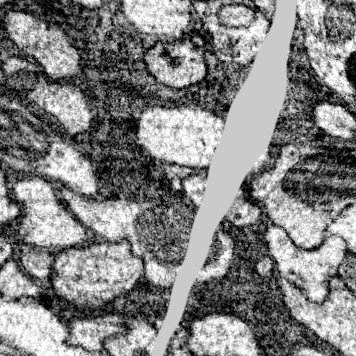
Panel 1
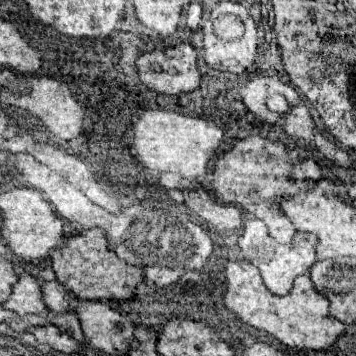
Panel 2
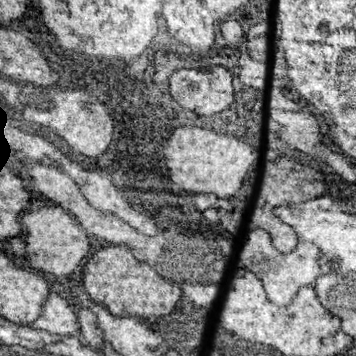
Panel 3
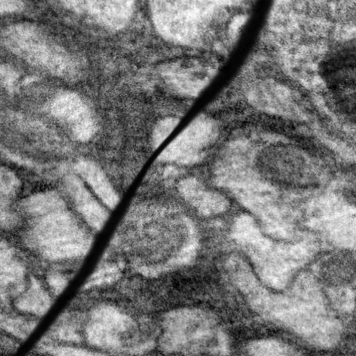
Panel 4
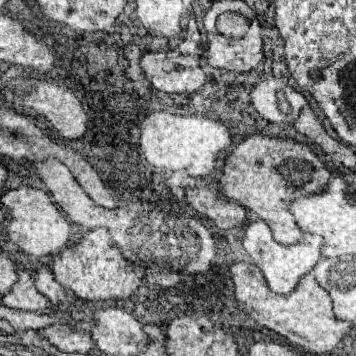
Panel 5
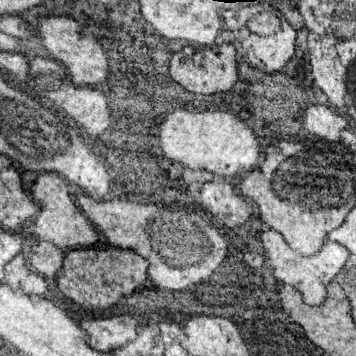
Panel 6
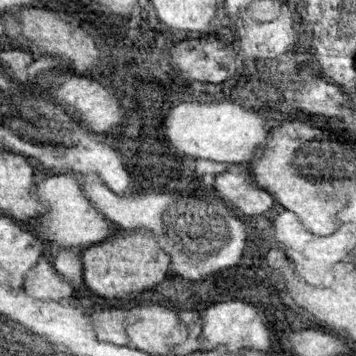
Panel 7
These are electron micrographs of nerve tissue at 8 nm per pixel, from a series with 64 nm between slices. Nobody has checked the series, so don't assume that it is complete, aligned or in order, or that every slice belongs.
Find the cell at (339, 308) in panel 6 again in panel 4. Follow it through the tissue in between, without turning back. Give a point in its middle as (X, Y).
(306, 312)

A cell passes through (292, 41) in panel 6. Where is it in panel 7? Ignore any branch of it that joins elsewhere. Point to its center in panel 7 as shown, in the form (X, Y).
(265, 40)

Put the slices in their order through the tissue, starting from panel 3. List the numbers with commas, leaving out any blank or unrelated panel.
3, 2, 5, 4, 7, 1, 6

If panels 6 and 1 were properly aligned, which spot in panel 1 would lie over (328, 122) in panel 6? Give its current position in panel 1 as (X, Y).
(348, 123)

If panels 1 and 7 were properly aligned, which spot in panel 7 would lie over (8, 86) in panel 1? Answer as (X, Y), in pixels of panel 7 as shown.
(40, 84)

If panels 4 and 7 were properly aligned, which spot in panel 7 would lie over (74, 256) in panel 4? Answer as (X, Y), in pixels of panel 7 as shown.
(82, 241)

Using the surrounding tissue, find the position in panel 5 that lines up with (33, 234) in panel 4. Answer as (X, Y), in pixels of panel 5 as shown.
(21, 228)

